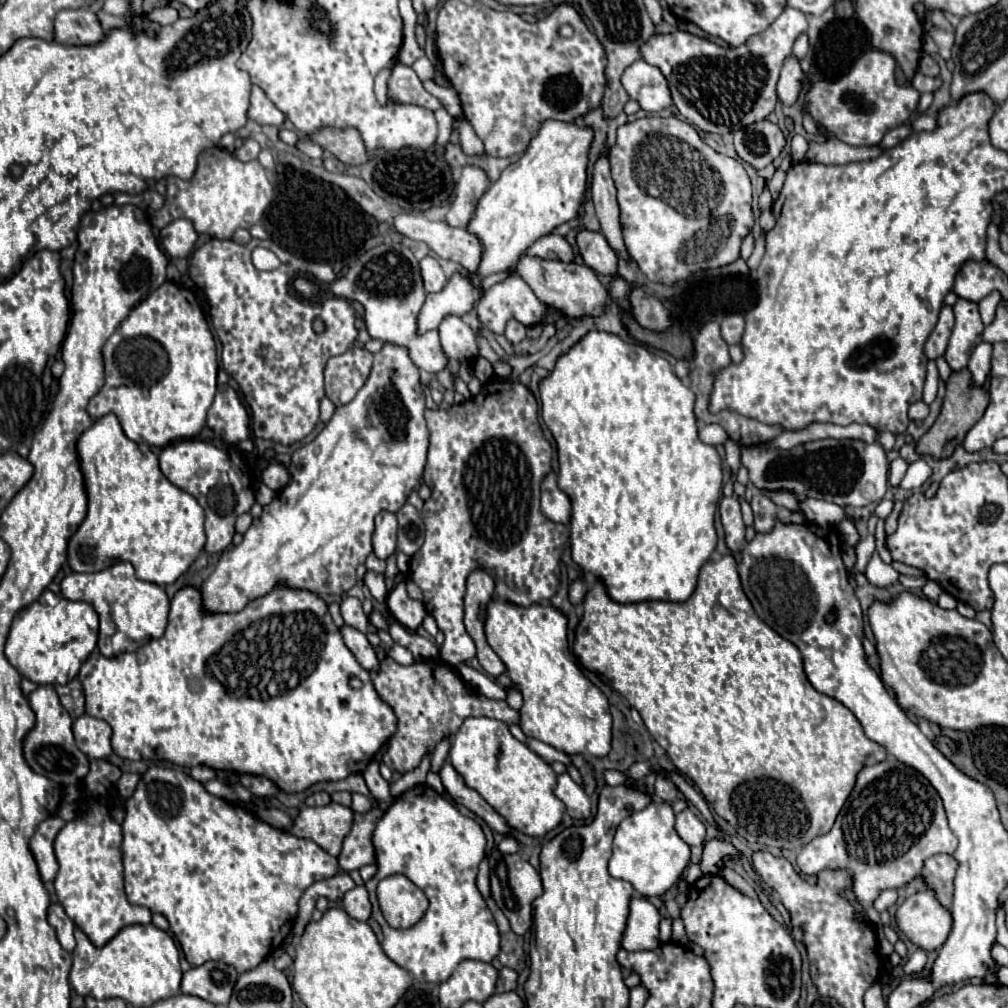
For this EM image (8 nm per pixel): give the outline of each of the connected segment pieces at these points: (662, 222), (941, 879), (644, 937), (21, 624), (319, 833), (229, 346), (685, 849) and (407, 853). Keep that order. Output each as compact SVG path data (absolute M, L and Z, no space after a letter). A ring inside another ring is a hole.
M644 117L618 127L618 141L608 151L610 171L618 189L618 205L626 249L640 271L654 283L676 285L690 275L724 267L740 257L740 243L754 225L752 187L740 161L708 147L692 125L670 117Z
M946 853L932 855L922 865L920 877L924 879L926 887L930 891L934 891L938 903L944 909L950 909L952 907L956 869L958 869L958 861L952 855L946 855Z
M632 899L630 917L622 935L622 947L626 951L644 951L658 947L658 923L660 913L648 899Z
M44 591L30 607L16 615L6 641L6 659L36 685L66 685L94 651L98 641L98 613L90 603L70 601Z
M330 803L326 807L302 807L288 833L300 839L310 839L332 857L338 857L342 841L350 833L352 815L350 807L342 807L338 803Z
M210 239L204 243L190 259L190 277L192 281L202 287L210 301L210 315L214 331L222 343L222 365L238 383L250 411L252 411L252 433L254 437L276 441L282 445L292 445L302 441L310 435L318 423L318 407L320 399L324 397L324 365L332 355L346 353L354 339L358 337L358 329L354 327L354 307L348 299L342 297L322 297L314 303L308 303L290 291L288 279L296 275L314 275L314 279L328 279L332 283L336 279L332 267L328 263L312 263L298 259L276 247L274 241L266 239L252 239L246 245L238 245L234 241ZM254 247L272 249L280 257L280 267L272 271L258 271L252 261L250 253ZM316 319L324 321L324 333L316 333L312 323Z
M650 803L646 809L626 817L614 835L614 855L610 859L608 871L616 879L632 883L632 887L644 895L664 895L678 883L686 865L690 863L690 847L682 843L674 829L674 811L668 803Z
M418 787L416 791L400 795L388 807L374 829L372 843L376 849L378 871L366 883L366 889L370 893L372 917L380 923L384 933L382 949L394 963L408 969L418 981L442 983L452 975L454 967L458 967L462 959L490 963L500 953L500 933L496 921L476 887L486 837L474 819L464 817L436 791ZM392 873L406 875L426 893L430 901L424 917L410 929L388 927L378 909L376 885Z

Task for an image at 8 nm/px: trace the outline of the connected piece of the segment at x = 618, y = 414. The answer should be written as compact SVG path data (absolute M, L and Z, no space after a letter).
M590 331L582 337L568 353L564 353L554 371L540 381L540 399L542 399L542 419L554 435L558 449L558 487L572 501L572 519L570 519L570 545L572 559L586 573L594 573L606 587L608 597L616 603L640 603L640 601L686 601L696 589L696 577L700 567L710 559L716 549L716 531L714 515L720 501L723 472L722 459L718 457L712 445L706 445L698 439L696 417L694 417L694 393L674 375L670 363L658 355L652 355L644 345L624 343L620 337L600 331Z

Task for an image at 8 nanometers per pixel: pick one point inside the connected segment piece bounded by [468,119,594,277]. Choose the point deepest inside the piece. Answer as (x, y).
(544, 188)

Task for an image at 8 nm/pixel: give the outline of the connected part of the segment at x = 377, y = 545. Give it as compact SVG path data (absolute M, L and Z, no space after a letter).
M382 511L376 517L372 547L374 547L374 555L382 561L386 561L396 551L396 527L398 527L398 523L394 519L394 513Z

